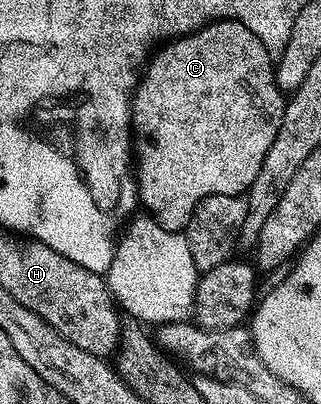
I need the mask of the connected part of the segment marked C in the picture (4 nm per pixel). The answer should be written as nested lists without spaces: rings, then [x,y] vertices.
[[[214,21],[187,37],[178,37],[160,48],[146,64],[143,76],[133,94],[133,111],[131,114],[131,137],[135,142],[135,176],[137,179],[137,195],[140,204],[145,205],[144,212],[156,219],[159,227],[167,227],[167,231],[180,233],[189,228],[189,220],[195,207],[205,197],[211,195],[245,195],[251,183],[255,183],[255,175],[259,175],[259,167],[263,167],[263,159],[267,159],[267,151],[271,151],[271,143],[275,143],[275,135],[279,135],[279,127],[283,123],[283,115],[287,104],[286,94],[277,84],[275,61],[267,47],[251,31],[251,27],[243,27],[238,21]]]

